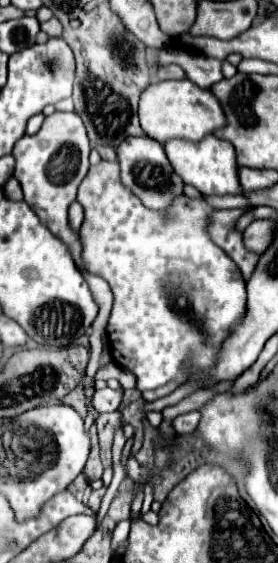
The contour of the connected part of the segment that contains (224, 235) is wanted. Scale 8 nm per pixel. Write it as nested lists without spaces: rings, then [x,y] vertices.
[[[244,209],[230,211],[212,211],[208,217],[208,233],[210,239],[226,251],[226,255],[240,267],[244,279],[248,279],[256,267],[258,255],[248,251],[242,245],[242,233],[234,229],[236,219],[244,213]]]

